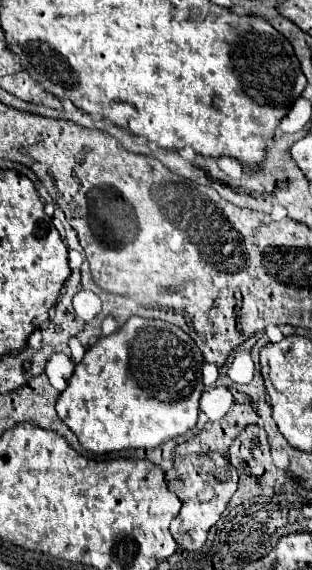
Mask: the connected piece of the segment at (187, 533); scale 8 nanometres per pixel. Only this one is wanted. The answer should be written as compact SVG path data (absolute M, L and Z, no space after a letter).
M178 456L174 458L174 466L166 472L168 488L182 500L182 510L176 520L170 524L170 532L174 540L184 550L198 550L206 542L208 530L218 522L220 514L228 506L228 500L236 492L238 474L230 466L226 456Z

